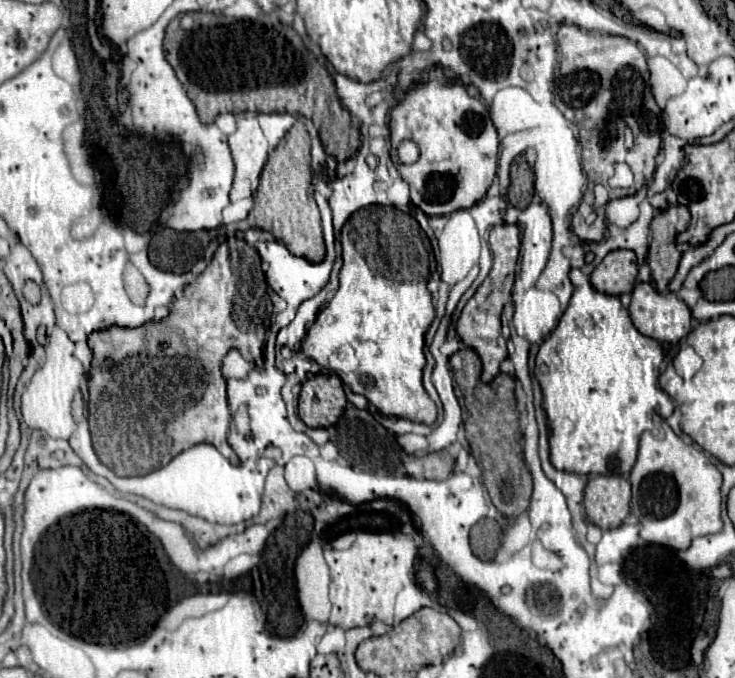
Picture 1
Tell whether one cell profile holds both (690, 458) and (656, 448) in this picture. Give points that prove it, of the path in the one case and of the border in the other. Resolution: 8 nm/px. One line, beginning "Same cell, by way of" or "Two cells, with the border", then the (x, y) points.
Same cell, by way of (673, 453)

